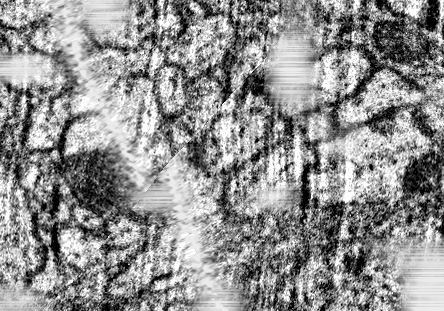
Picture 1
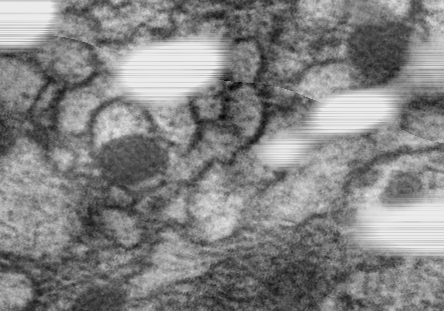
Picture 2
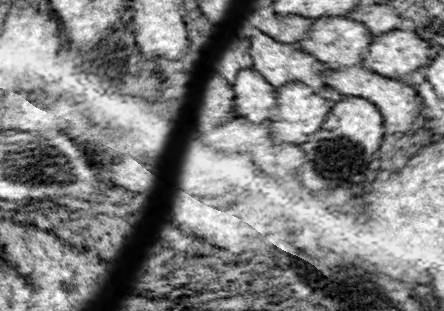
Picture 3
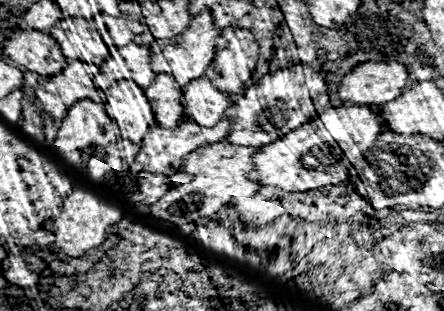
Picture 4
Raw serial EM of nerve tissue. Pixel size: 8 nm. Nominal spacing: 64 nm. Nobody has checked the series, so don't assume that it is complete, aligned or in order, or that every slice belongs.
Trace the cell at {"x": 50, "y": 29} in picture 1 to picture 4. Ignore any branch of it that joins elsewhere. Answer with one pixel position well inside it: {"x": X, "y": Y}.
{"x": 42, "y": 16}

